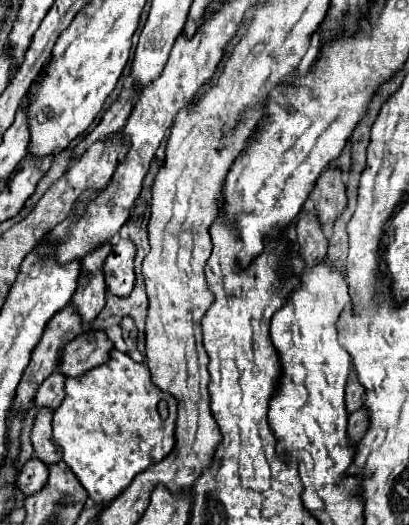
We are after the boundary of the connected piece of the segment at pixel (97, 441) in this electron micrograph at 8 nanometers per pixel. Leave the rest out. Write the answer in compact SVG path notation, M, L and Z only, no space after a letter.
M114 349L110 361L66 381L66 397L54 411L52 439L62 447L62 459L88 495L106 505L130 485L134 475L174 449L176 415L176 399L152 383L148 367Z

